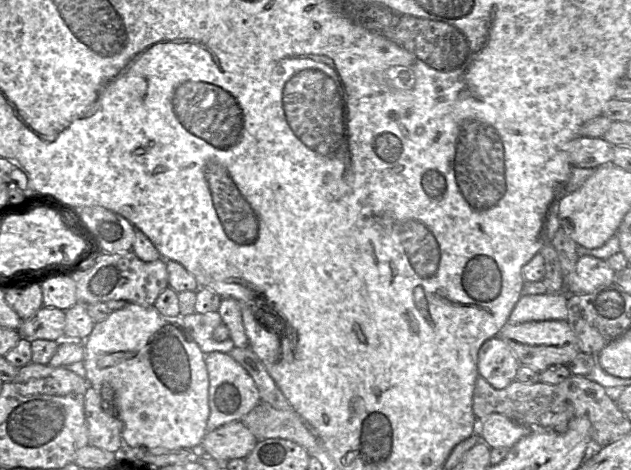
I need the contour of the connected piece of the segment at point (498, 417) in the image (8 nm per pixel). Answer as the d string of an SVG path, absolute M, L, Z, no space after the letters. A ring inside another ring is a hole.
M491 413L478 420L477 432L481 441L489 448L510 449L518 440L527 435L532 428L521 425L499 413Z

